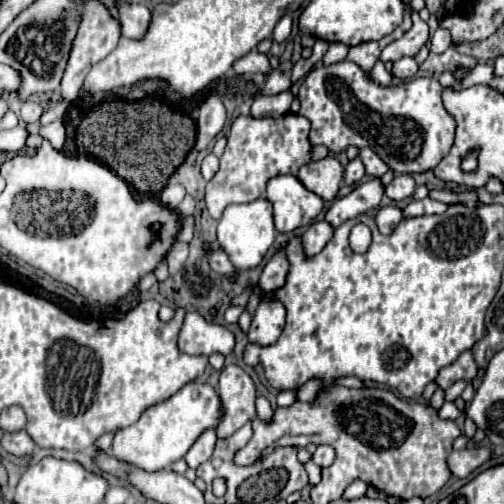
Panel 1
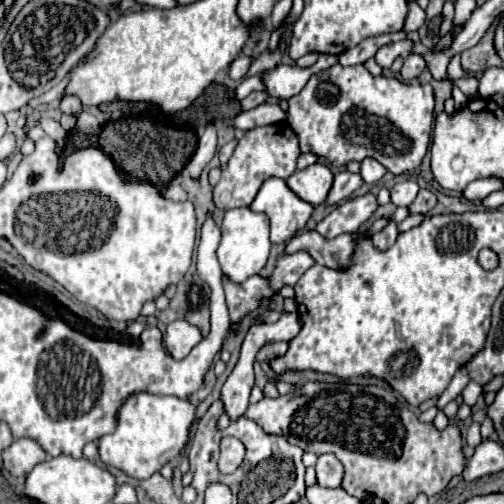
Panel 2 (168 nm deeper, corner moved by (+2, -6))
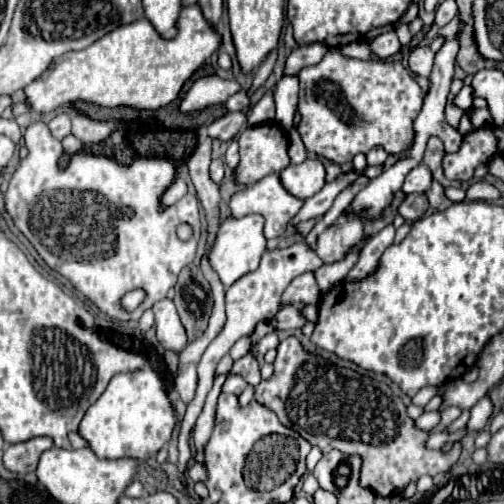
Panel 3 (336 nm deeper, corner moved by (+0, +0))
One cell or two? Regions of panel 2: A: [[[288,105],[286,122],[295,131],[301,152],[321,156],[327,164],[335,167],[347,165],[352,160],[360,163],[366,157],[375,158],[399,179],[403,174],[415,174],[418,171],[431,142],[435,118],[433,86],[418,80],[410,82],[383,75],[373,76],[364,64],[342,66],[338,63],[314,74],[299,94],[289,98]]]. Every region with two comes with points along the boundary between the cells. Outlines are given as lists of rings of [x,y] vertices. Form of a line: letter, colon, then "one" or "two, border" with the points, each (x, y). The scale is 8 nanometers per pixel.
A: one

